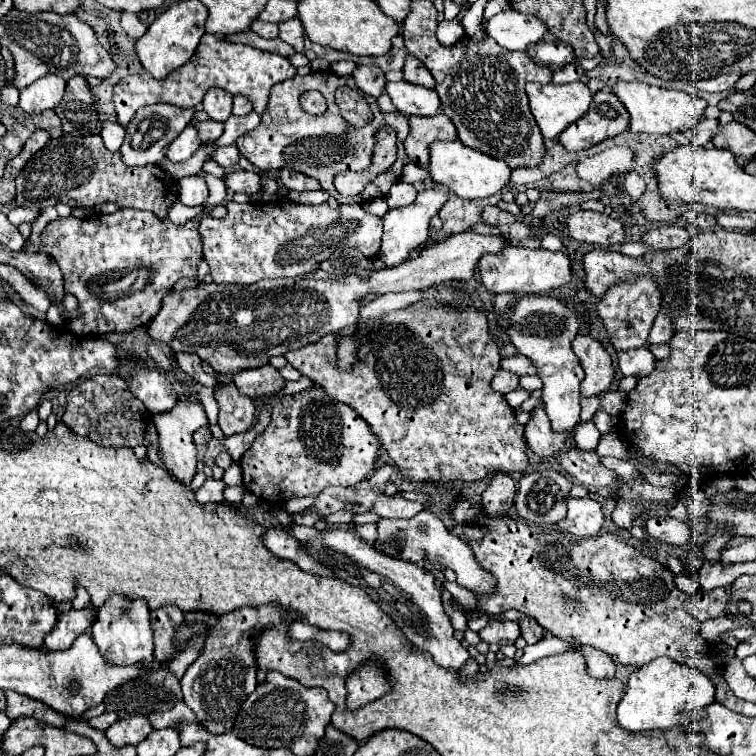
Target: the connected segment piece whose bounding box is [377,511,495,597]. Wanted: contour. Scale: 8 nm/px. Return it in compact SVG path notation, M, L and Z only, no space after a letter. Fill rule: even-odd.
M421 511L413 519L399 519L399 521L397 519L381 519L377 525L379 525L377 547L383 553L397 557L397 559L403 559L403 561L411 561L411 563L421 563L425 559L435 561L443 567L453 569L455 575L457 575L455 581L461 587L465 587L467 591L475 593L477 597L493 593L495 577L479 565L471 547L467 543L463 543L461 539L455 539L455 535L451 535L451 531L443 525L443 521L435 513Z

